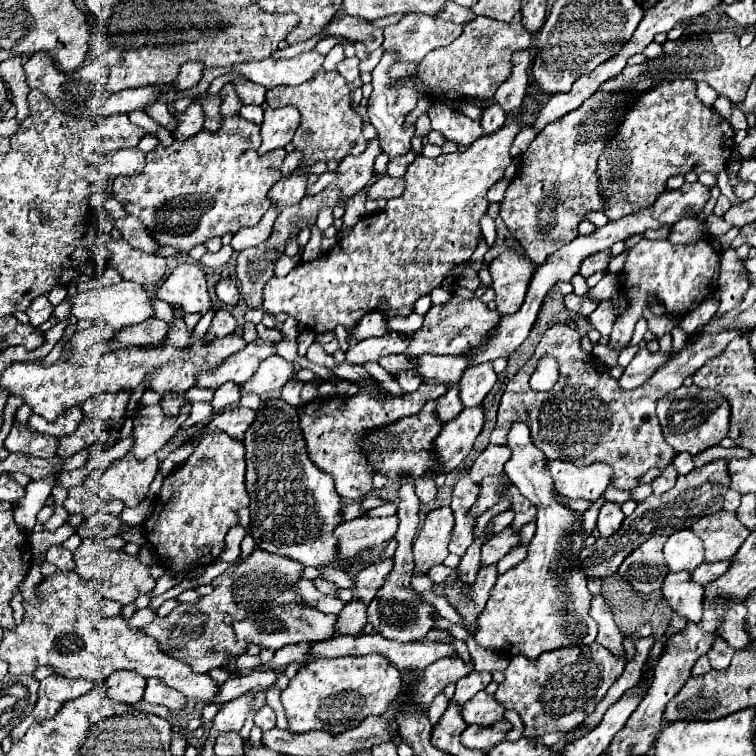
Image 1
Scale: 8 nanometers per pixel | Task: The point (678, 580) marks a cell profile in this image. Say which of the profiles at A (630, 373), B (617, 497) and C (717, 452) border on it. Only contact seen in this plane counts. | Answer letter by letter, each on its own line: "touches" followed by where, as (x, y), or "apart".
A: apart
B: apart
C: apart

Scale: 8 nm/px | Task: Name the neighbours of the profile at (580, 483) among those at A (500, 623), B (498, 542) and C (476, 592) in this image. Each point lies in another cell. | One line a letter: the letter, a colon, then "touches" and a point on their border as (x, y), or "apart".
A: touches (550, 476)
B: apart
C: apart

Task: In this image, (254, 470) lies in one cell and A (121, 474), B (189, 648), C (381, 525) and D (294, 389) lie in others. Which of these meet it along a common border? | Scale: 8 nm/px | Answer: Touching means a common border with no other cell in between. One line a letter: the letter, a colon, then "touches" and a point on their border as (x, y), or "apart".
A: apart
B: touches (281, 555)
C: touches (336, 544)
D: touches (288, 403)

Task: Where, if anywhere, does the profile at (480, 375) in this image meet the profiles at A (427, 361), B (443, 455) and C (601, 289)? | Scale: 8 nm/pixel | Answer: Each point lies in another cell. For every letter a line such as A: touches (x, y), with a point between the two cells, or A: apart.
A: touches (461, 375)
B: touches (474, 405)
C: apart

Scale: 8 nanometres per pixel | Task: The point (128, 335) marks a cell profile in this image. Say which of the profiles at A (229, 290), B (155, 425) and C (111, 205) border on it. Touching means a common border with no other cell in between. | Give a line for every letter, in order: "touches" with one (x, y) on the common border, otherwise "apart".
A: apart
B: apart
C: apart

